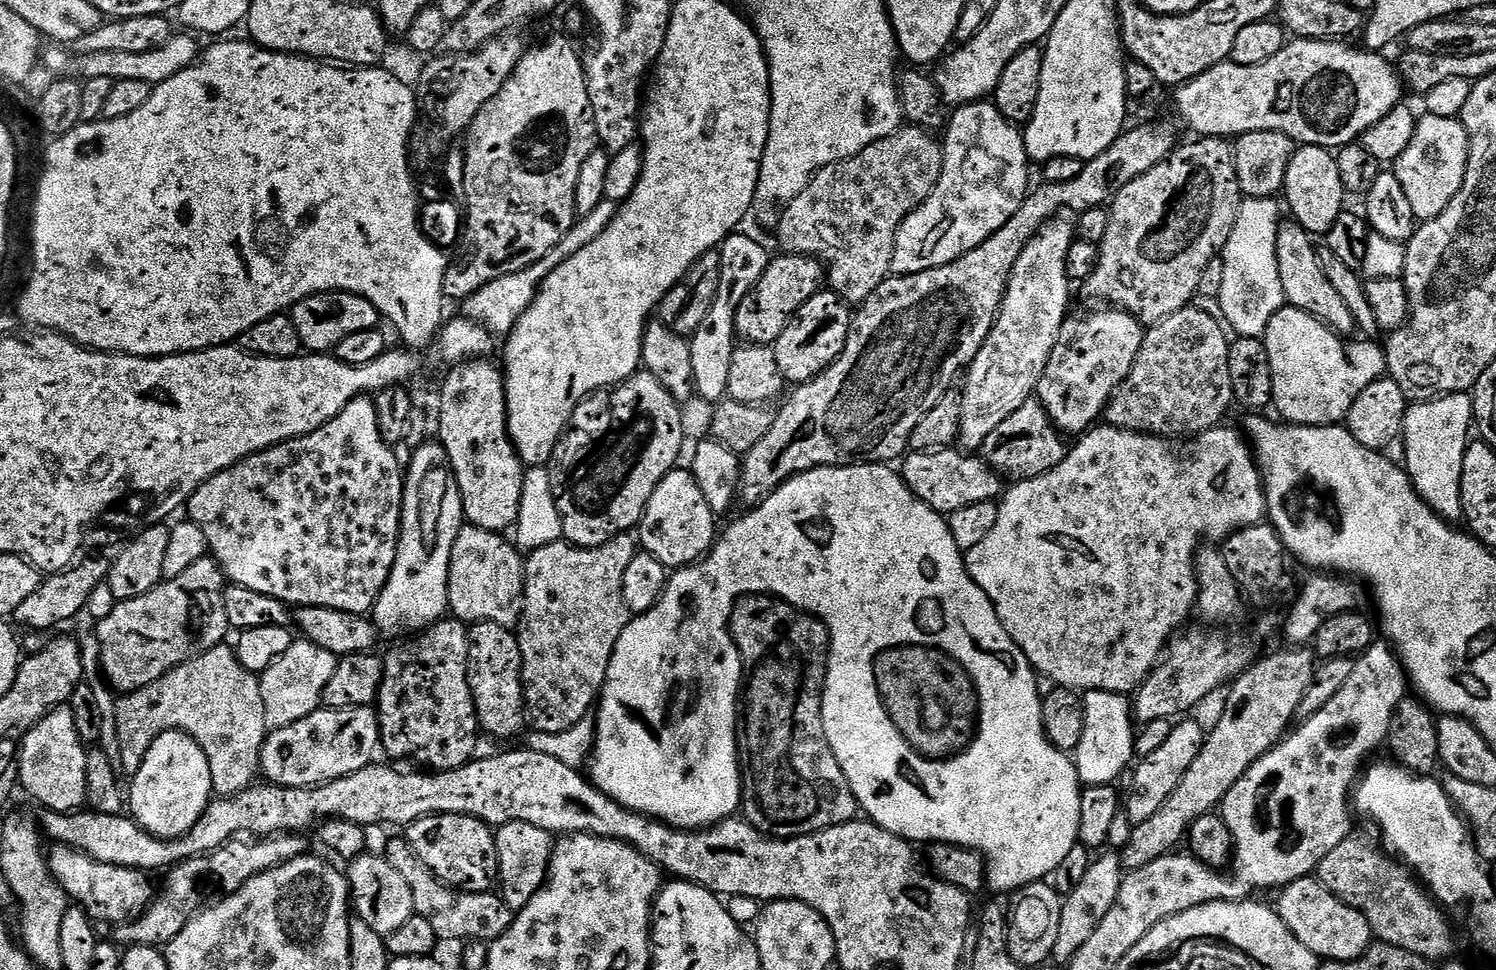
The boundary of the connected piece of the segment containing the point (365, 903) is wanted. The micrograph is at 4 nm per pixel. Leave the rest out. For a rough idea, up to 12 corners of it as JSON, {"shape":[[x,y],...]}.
{"shape":[[387,855],[346,868],[359,923],[387,938],[417,915]]}

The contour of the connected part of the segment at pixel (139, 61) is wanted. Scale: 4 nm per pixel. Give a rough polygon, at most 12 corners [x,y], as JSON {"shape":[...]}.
{"shape":[[173,34],[146,54],[42,52],[56,78],[158,85],[197,63],[197,37]]}

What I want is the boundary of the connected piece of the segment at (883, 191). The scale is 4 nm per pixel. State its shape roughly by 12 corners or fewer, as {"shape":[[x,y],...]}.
{"shape":[[901,126],[783,205],[784,254],[852,306],[892,272],[944,145]]}

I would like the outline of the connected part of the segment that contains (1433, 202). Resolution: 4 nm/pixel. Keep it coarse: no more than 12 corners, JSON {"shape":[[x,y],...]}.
{"shape":[[1421,115],[1394,162],[1417,221],[1462,190],[1464,121]]}

